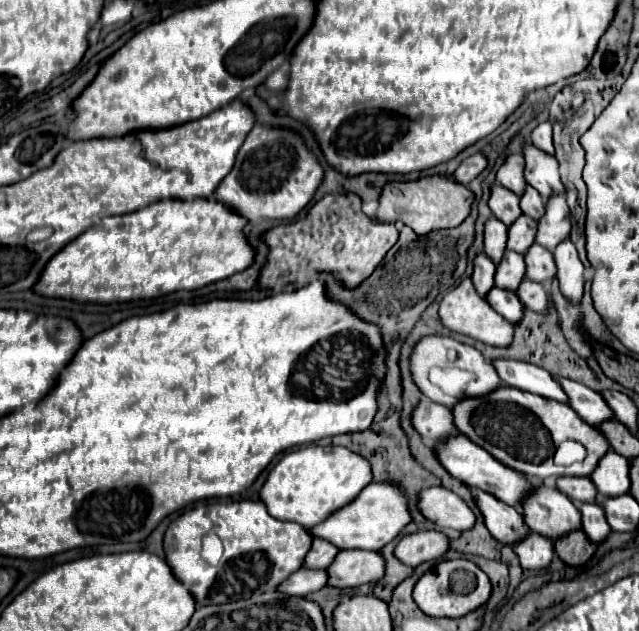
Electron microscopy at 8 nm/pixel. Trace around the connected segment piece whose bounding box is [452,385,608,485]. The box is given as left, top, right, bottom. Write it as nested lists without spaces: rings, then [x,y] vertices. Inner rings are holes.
[[[502,385],[500,389],[496,389],[496,393],[488,393],[488,397],[464,397],[460,405],[452,407],[452,417],[456,421],[456,429],[464,437],[470,437],[472,443],[492,453],[492,457],[496,457],[502,465],[524,473],[524,477],[528,477],[528,481],[532,481],[534,485],[540,485],[550,475],[588,477],[596,469],[598,459],[608,451],[608,441],[604,439],[604,435],[592,425],[580,421],[580,417],[572,413],[566,403],[552,401],[510,385]],[[566,439],[582,443],[588,455],[580,463],[558,467],[552,461],[550,445],[560,445]]]

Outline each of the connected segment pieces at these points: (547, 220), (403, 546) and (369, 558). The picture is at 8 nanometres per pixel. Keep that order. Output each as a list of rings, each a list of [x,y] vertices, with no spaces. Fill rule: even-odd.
[[[552,193],[546,201],[544,217],[538,221],[536,243],[544,245],[548,251],[554,251],[556,245],[570,235],[570,209],[562,193]]]
[[[418,531],[400,539],[394,549],[394,555],[404,565],[416,567],[424,561],[438,559],[448,549],[448,537],[440,531]]]
[[[340,551],[328,567],[328,585],[346,589],[384,577],[384,559],[376,551]]]

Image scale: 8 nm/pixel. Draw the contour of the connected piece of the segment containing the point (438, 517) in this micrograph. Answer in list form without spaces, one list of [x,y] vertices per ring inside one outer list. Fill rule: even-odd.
[[[428,487],[418,493],[418,511],[432,523],[440,527],[450,527],[456,531],[472,529],[476,517],[470,507],[452,491],[444,487]]]

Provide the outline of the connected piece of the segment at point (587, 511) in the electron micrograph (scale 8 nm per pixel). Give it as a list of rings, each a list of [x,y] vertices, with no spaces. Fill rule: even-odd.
[[[578,503],[578,509],[580,509],[580,515],[582,515],[582,529],[584,529],[584,533],[594,543],[604,541],[608,537],[608,533],[610,533],[610,527],[606,523],[602,507],[596,505],[596,503]]]

